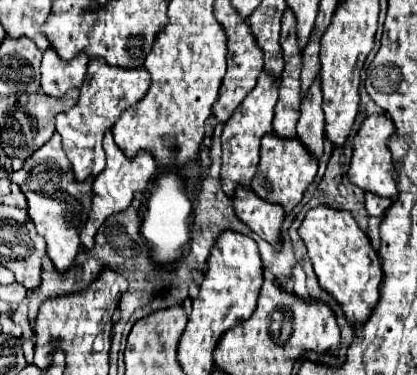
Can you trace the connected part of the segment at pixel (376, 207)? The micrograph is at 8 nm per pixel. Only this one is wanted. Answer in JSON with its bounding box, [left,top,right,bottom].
[366,192,392,216]

